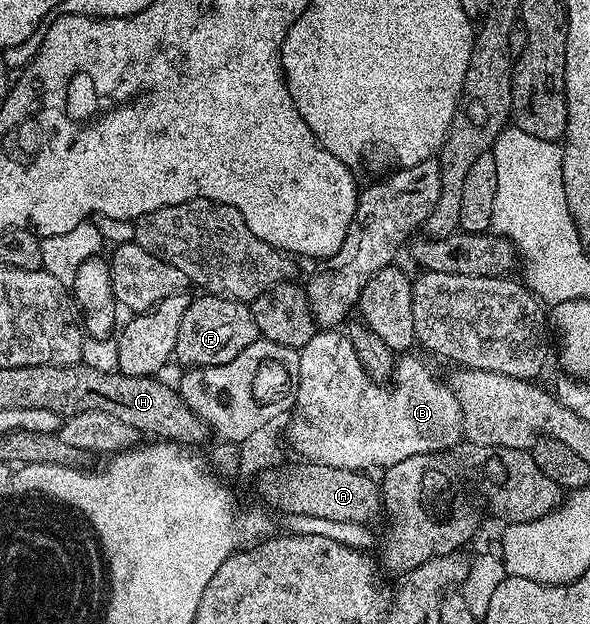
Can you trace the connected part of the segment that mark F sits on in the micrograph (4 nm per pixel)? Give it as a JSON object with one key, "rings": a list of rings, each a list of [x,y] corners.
{"rings":[[[202,293],[200,297],[194,297],[190,301],[189,307],[183,312],[183,321],[179,324],[175,358],[178,358],[185,368],[225,365],[259,338],[252,309],[246,303],[237,302],[234,298],[221,298],[218,294]]]}

